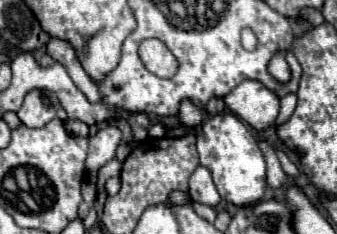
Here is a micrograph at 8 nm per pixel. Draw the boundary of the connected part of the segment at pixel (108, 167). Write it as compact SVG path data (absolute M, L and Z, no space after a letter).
M114 158L104 165L98 173L98 193L104 190L106 180L111 177L119 176L122 170L123 162Z

